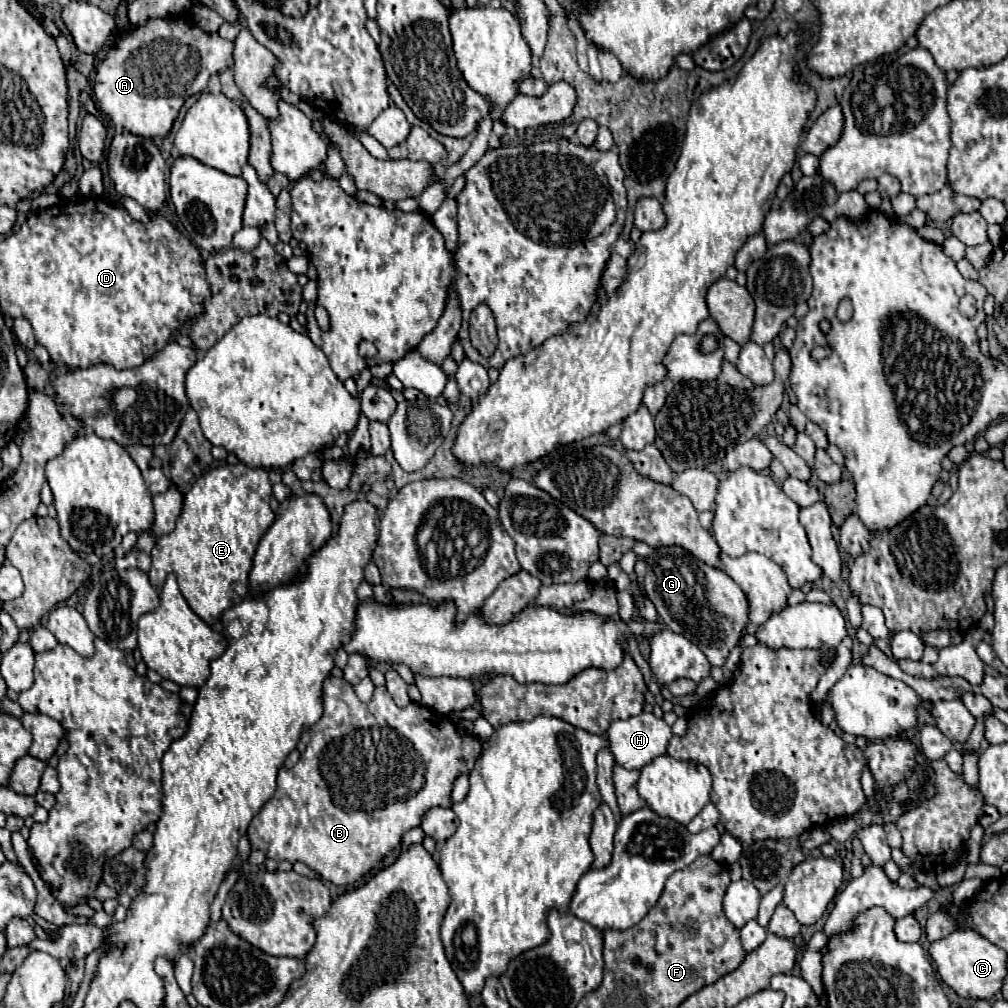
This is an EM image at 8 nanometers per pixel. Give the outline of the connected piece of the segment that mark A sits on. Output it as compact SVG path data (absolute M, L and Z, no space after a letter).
M189 15L165 17L165 19L151 17L145 21L145 25L139 25L131 31L123 31L123 35L107 51L101 65L97 67L93 91L99 107L111 117L117 133L122 133L125 129L139 137L163 139L171 131L173 121L177 119L185 99L207 89L211 73L225 71L231 61L233 61L233 43L219 37L217 33L203 31Z

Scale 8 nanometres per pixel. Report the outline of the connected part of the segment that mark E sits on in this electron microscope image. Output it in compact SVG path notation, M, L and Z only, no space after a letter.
M242 462L235 465L223 463L218 467L215 467L215 469L207 471L205 475L201 475L201 477L197 479L197 483L189 489L189 493L185 493L185 497L183 497L183 511L181 511L181 515L179 515L179 519L177 519L177 527L175 527L169 535L163 535L163 537L156 542L155 547L151 551L151 567L149 570L149 581L151 581L151 585L157 587L157 589L163 587L163 583L165 583L165 575L173 573L173 575L177 577L179 589L181 589L183 597L187 599L189 607L191 607L191 609L193 609L193 611L195 611L205 623L209 623L209 625L217 623L217 621L221 619L221 615L223 615L225 609L229 609L229 607L241 603L241 599L245 599L245 597L249 595L249 579L247 579L247 577L249 577L249 571L251 571L251 561L253 561L253 555L255 555L257 543L259 543L259 539L263 537L263 533L269 529L269 525L275 521L275 513L273 513L273 509L271 509L271 499L269 499L269 497L271 497L271 483L269 483L267 471L261 469L261 467L249 469L249 467L245 467L245 464Z

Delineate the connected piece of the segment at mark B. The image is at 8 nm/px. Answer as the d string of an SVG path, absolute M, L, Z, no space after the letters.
M327 677L323 681L323 697L321 697L321 701L323 701L323 717L313 725L313 741L309 741L305 753L301 753L301 757L295 763L295 767L279 769L277 791L261 807L261 811L253 817L253 821L251 821L249 829L247 829L247 835L249 835L249 841L251 841L253 849L263 851L267 857L271 857L275 861L289 861L289 863L301 861L301 863L305 863L307 867L311 867L313 871L317 871L321 877L325 877L327 881L331 881L335 885L351 885L357 879L361 879L373 865L377 865L393 847L401 845L403 833L413 829L413 827L419 827L421 821L423 821L423 815L431 807L445 807L445 809L451 807L453 783L455 783L455 779L461 773L465 773L465 775L471 773L471 769L473 769L473 765L477 761L477 755L481 753L481 741L475 735L471 737L471 735L463 733L459 727L455 727L455 723L451 721L449 715L437 713L437 711L433 711L429 707L423 707L419 703L409 703L407 707L397 707L395 701L391 699L387 687L377 687L375 693L373 693L373 699L369 703L363 703L355 695L353 687L349 683L345 683L343 677L341 679Z

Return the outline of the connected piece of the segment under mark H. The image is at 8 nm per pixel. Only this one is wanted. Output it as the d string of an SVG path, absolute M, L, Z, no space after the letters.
M643 711L641 715L629 717L625 721L613 721L611 727L607 729L607 737L609 737L609 749L615 757L615 761L625 769L641 771L655 757L667 753L667 745L669 745L669 739L673 737L673 733L671 733L671 727L663 719L655 717L653 713Z

